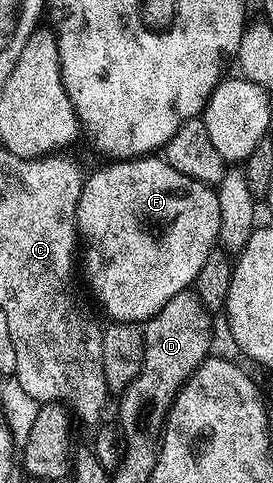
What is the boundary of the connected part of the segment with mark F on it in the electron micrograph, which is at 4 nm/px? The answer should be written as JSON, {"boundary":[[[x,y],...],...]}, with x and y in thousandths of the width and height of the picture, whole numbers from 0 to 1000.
{"boundary":[[[571,321],[538,325],[502,325],[495,329],[425,329],[410,342],[381,342],[355,358],[326,356],[308,369],[300,404],[286,416],[286,445],[278,447],[278,470],[289,497],[322,518],[304,518],[300,549],[322,555],[322,590],[337,596],[333,613],[366,621],[366,631],[399,648],[410,665],[495,665],[502,669],[538,669],[637,611],[678,605],[714,584],[725,561],[740,561],[740,545],[795,513],[806,497],[806,439],[799,437],[799,404],[788,389],[769,383],[744,383],[736,375],[696,371],[667,362],[667,354],[637,354],[612,333]]]}

